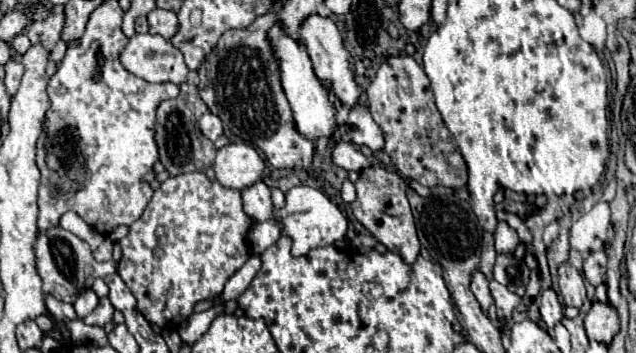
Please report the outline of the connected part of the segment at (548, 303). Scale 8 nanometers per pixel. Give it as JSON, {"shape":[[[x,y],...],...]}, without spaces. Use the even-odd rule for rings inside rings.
{"shape":[[[553,289],[543,291],[539,311],[541,311],[541,317],[547,323],[547,327],[553,327],[555,323],[559,323],[563,319],[563,307],[561,307],[561,303],[557,299],[557,293]]]}

